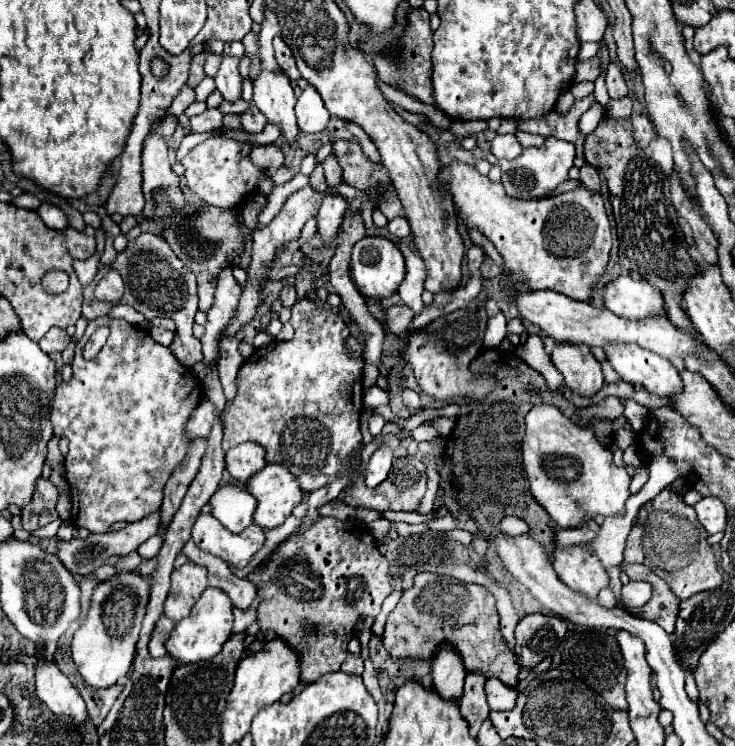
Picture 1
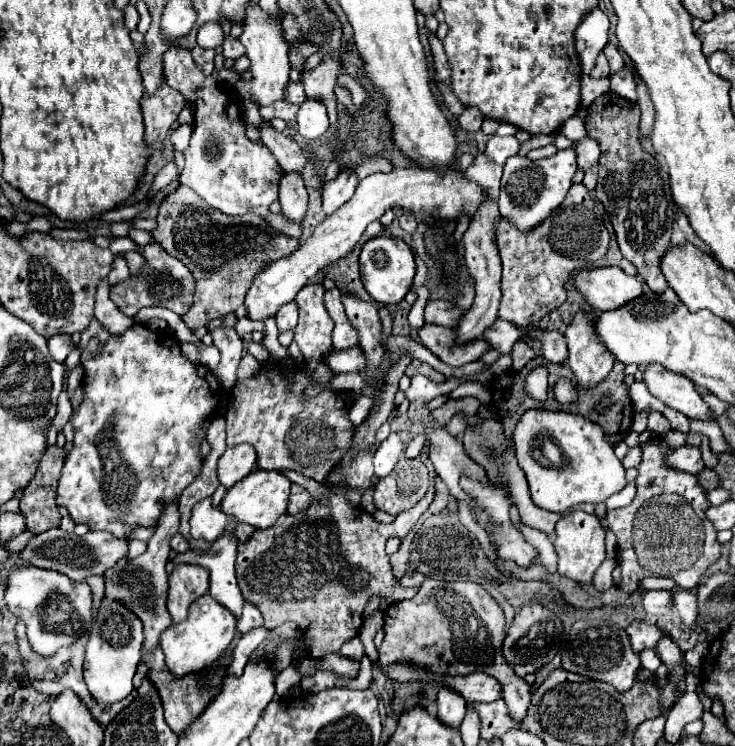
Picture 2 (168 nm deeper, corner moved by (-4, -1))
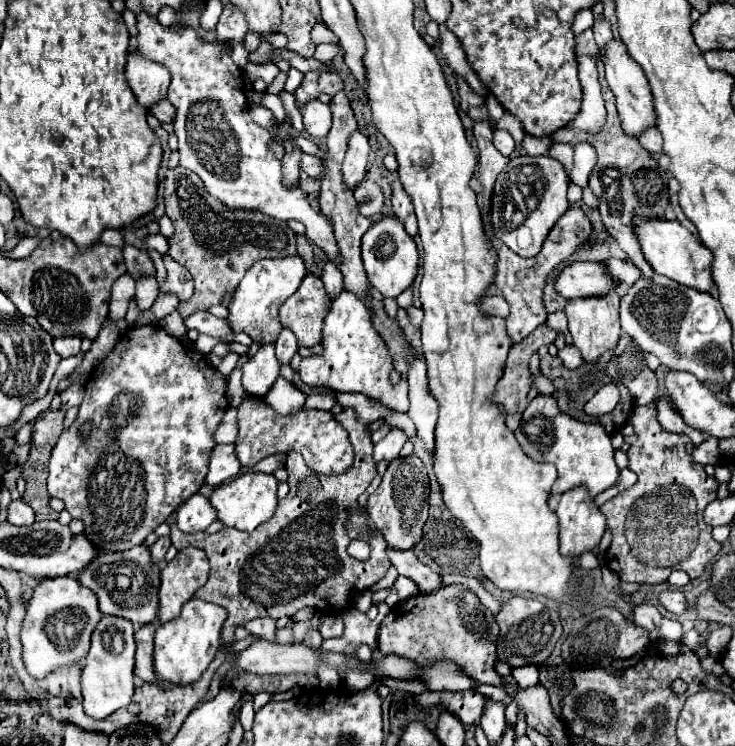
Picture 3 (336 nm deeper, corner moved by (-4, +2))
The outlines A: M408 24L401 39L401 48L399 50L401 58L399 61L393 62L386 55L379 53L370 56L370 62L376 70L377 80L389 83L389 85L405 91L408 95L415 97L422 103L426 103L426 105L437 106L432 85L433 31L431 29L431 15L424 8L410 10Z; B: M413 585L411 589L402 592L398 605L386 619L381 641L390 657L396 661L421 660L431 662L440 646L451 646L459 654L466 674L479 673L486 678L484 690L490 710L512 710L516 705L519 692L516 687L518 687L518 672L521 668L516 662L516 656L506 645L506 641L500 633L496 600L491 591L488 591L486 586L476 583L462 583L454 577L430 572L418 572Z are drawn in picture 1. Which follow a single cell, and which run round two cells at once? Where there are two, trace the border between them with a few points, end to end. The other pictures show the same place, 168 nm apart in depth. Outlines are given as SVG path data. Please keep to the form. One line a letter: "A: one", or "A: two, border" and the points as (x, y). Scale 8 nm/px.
A: one
B: two, border (486, 678), (498, 678), (515, 688)

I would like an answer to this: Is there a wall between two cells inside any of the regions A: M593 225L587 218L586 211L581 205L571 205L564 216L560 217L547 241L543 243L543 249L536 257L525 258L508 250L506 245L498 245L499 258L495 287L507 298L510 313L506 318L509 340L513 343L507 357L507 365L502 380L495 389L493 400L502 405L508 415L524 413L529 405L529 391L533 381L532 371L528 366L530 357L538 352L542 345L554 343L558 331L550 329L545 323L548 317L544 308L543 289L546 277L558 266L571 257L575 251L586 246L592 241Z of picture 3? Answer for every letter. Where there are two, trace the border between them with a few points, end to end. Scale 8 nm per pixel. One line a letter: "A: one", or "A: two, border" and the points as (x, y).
A: two, border (544, 322), (525, 339), (513, 344)

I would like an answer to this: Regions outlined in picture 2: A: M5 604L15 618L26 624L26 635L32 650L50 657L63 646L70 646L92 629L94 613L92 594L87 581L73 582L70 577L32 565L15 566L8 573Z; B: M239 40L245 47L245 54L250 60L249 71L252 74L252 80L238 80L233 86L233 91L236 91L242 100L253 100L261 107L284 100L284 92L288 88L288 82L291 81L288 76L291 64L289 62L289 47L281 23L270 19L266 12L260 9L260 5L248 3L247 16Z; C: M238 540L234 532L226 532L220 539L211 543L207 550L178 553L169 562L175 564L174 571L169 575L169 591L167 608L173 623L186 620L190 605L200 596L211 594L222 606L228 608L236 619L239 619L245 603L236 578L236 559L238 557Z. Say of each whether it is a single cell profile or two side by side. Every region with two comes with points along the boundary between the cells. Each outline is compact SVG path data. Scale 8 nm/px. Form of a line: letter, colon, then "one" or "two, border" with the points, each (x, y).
A: one
B: one
C: two, border (175, 565), (177, 563), (191, 563), (203, 566), (209, 572), (209, 592)

